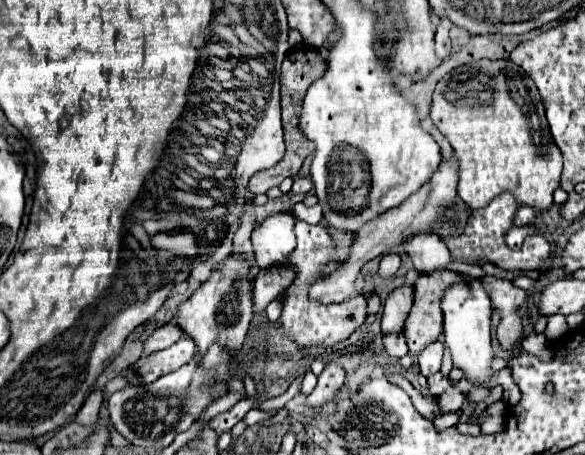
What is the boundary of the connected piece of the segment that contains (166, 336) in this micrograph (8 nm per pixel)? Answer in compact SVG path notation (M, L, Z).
M166 324L162 328L158 328L146 342L144 342L144 350L146 352L158 352L162 348L170 348L174 342L178 342L182 338L182 330L178 330L174 324Z

